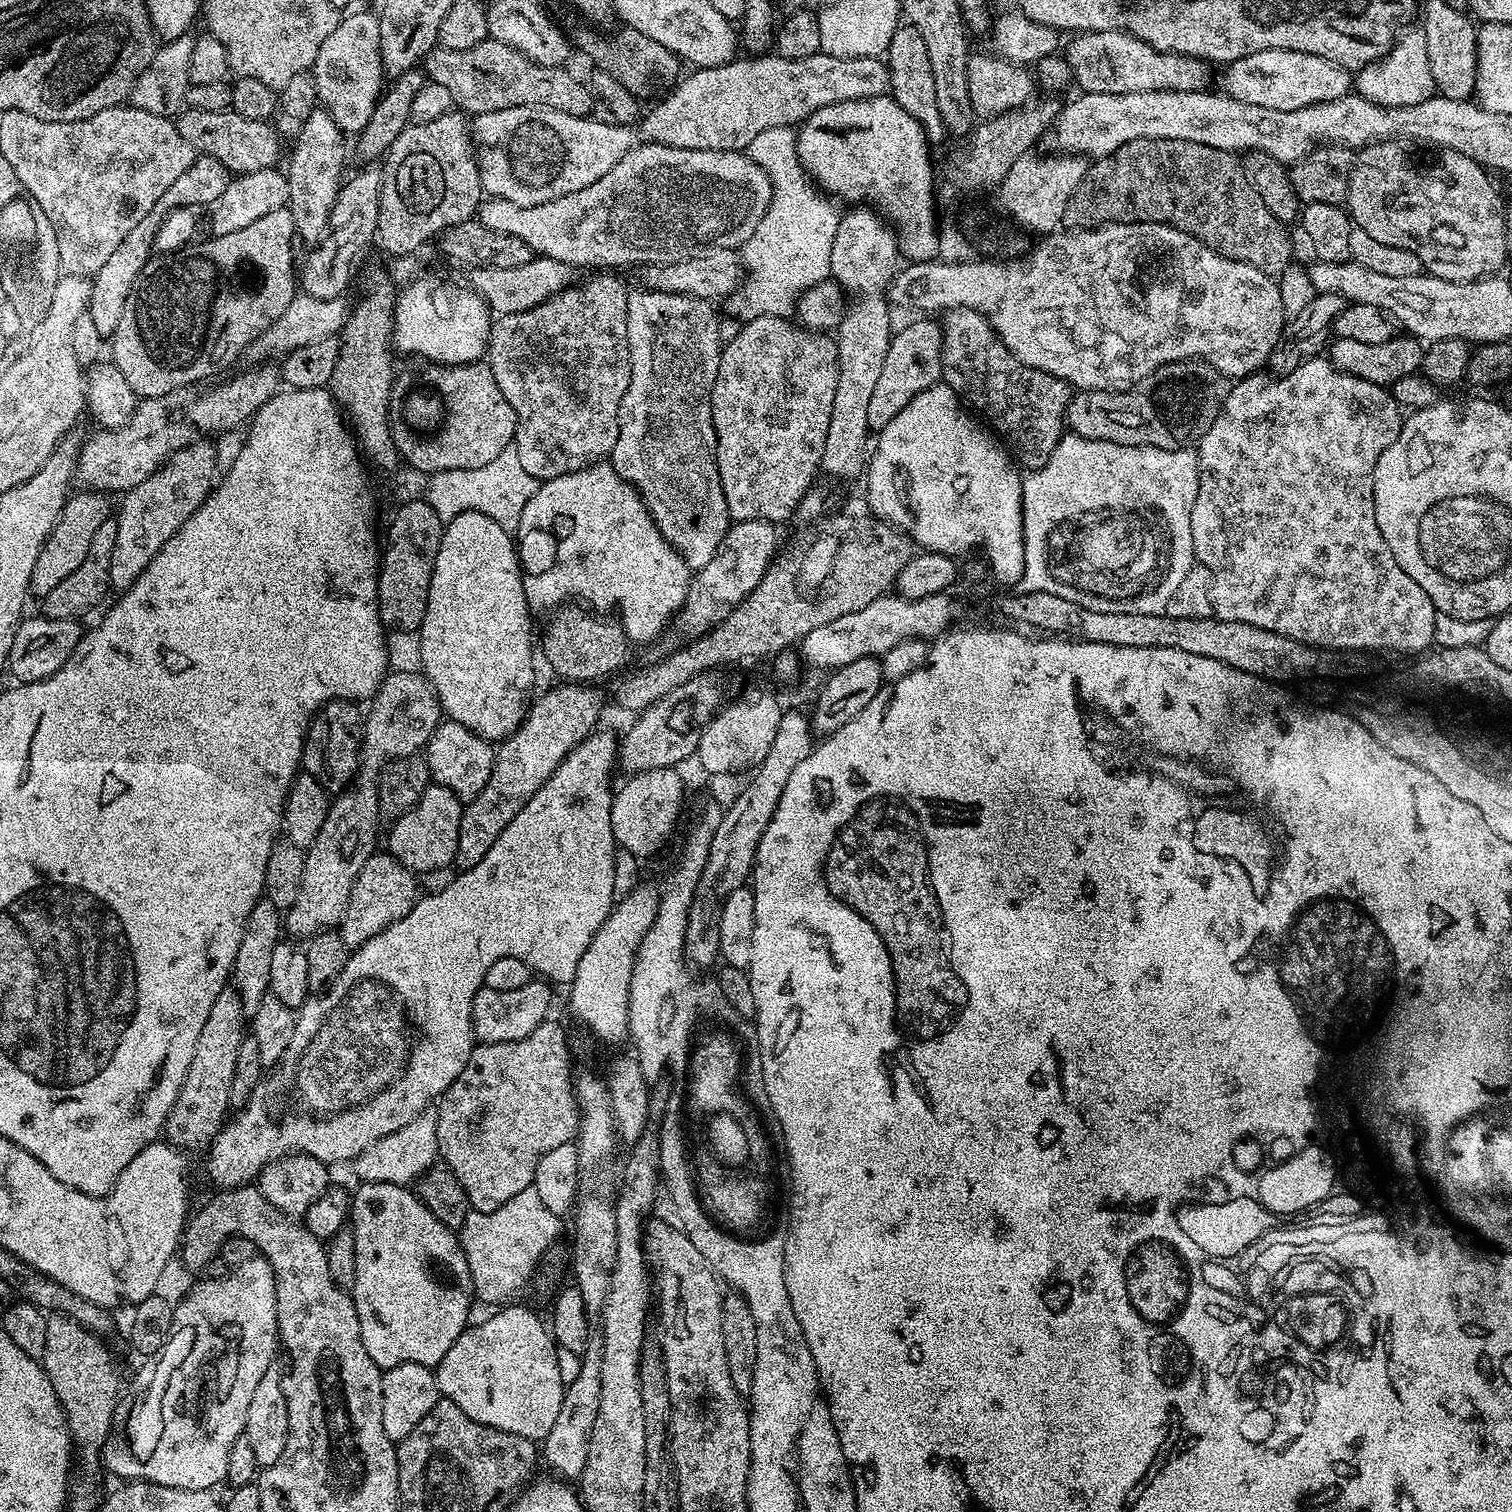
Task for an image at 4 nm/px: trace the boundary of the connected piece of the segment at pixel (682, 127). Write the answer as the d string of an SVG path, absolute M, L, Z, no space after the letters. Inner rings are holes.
M820 51L810 58L782 58L777 54L756 56L753 60L737 58L718 68L690 71L659 101L660 105L640 124L640 140L650 144L665 144L671 148L734 152L746 150L762 130L792 128L808 119L810 114L824 112L831 104L848 104L851 100L872 102L889 91L892 73L887 63L875 56L834 58Z

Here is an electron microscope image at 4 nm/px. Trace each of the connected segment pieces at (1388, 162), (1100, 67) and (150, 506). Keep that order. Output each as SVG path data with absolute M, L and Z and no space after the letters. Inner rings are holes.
M1377 142L1365 144L1355 153L1352 169L1348 171L1348 199L1346 201L1346 211L1353 225L1366 230L1366 234L1370 234L1370 238L1374 238L1378 242L1386 242L1386 246L1398 246L1402 250L1410 250L1410 254L1418 254L1423 271L1430 276L1446 278L1454 282L1466 282L1467 280L1481 280L1483 276L1499 273L1500 267L1508 260L1508 247L1510 247L1510 241L1506 236L1506 222L1504 221L1506 201L1500 197L1499 190L1492 185L1492 180L1488 177L1491 175L1486 171L1484 165L1465 156L1459 156L1457 152L1448 152L1445 155L1445 160L1437 168L1419 168L1412 161L1411 154L1403 152L1399 146L1401 147L1396 142Z
M1082 32L1071 37L1072 40L1068 44L1068 49L1062 52L1065 60L1067 60L1070 70L1072 71L1073 81L1077 85L1081 84L1084 92L1093 92L1094 94L1146 94L1147 92L1203 92L1209 87L1208 84L1208 68L1209 65L1198 59L1197 56L1179 56L1173 52L1160 52L1158 49L1150 46L1146 42L1142 42L1138 38L1134 38L1125 32Z
M197 442L189 445L188 448L180 449L173 456L169 457L156 472L150 474L148 478L138 486L134 486L131 492L127 493L123 497L124 505L120 508L120 513L115 517L118 522L118 538L116 539L116 545L114 546L114 554L112 555L112 561L110 562L110 585L113 589L120 588L119 590L128 589L131 584L139 578L140 575L146 570L146 566L150 566L150 562L157 554L162 550L162 546L166 546L166 542L170 542L170 538L176 535L176 531L192 517L194 510L198 510L202 506L202 502L213 491L214 479L212 475L216 472L216 448L212 444L206 444L210 442Z

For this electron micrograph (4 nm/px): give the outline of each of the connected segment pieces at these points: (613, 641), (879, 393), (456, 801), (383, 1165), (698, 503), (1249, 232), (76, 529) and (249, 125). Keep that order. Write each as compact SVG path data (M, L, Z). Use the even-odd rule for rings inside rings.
M561 607L551 613L552 621L544 632L544 656L554 671L568 682L594 680L616 671L628 660L630 641L619 619L607 620L580 608Z
M939 323L924 324L921 328L904 328L892 337L892 345L886 350L886 362L882 362L882 375L874 385L874 395L866 418L868 427L881 430L892 418L920 392L937 383L942 376L940 345L942 328Z
M429 783L420 801L405 816L391 821L387 851L413 874L436 872L447 864L451 865L456 859L458 830L463 813L460 797L455 796L446 786Z
M425 1110L409 1124L402 1126L402 1130L394 1130L394 1134L386 1134L381 1140L375 1140L363 1154L351 1161L350 1168L356 1171L357 1181L365 1184L386 1182L408 1186L419 1181L437 1163L439 1155L436 1112Z
M644 290L646 292L629 291L628 294L628 317L626 318L626 334L630 342L630 386L626 390L626 394L620 403L620 417L618 418L618 442L614 446L610 457L612 463L611 471L615 473L621 481L625 480L628 484L636 487L635 495L642 501L643 507L652 515L651 523L662 535L664 541L677 552L683 560L688 564L689 569L699 570L706 566L706 562L710 562L710 558L716 556L718 546L722 542L722 538L728 533L730 527L730 517L728 507L726 506L726 494L722 490L722 482L720 481L720 470L716 461L716 431L714 430L714 418L712 417L712 391L714 390L714 382L716 375L720 369L720 349L722 347L722 339L720 340L720 316L716 313L717 305L711 300L700 300L696 296L683 296L681 292L660 292L657 290ZM628 428L686 428L680 434L674 434L674 452L672 446L668 444L668 456L674 454L674 460L646 460L646 456L654 456L656 452L644 454L640 456L640 460L634 460L636 456L630 454L630 450L646 450L646 446L642 446L642 442L646 440L638 440L636 436L630 436Z
M1142 138L1134 142L1126 142L1117 152L1112 153L1110 162L1096 162L1093 164L1096 165L1093 168L1091 165L1085 171L1084 181L1080 184L1080 189L1074 193L1072 201L1066 206L1066 214L1063 219L1065 225L1098 228L1102 222L1124 222L1131 217L1133 221L1141 224L1169 224L1170 226L1174 226L1194 238L1198 238L1210 250L1214 250L1231 260L1246 262L1271 277L1275 277L1277 274L1283 272L1289 264L1293 263L1292 240L1288 237L1289 229L1282 222L1278 222L1278 218L1274 218L1274 214L1270 214L1270 210L1266 210L1266 202L1262 202L1262 198L1258 198L1258 190L1254 190L1254 186L1250 186L1250 182L1244 173L1243 163L1233 153L1223 152L1214 146L1202 146L1202 142L1175 140L1174 138Z
M80 490L77 496L76 493L69 495L60 520L46 538L38 554L38 562L34 562L31 591L35 595L37 592L37 597L43 598L46 594L50 594L50 590L54 590L58 582L70 578L70 574L74 574L74 570L78 570L78 566L86 562L90 554L90 542L94 542L94 533L98 530L98 526L102 526L102 522L110 519L108 500L109 497L105 493L91 490Z
M187 107L177 117L175 125L182 138L185 138L199 155L222 162L233 174L273 168L280 162L278 161L282 152L280 138L269 121L246 119L231 109L210 111Z

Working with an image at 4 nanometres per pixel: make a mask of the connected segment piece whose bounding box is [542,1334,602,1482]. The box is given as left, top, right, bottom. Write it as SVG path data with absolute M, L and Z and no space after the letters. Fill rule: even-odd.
M589 1335L588 1345L580 1356L578 1378L566 1385L562 1398L562 1410L550 1426L550 1434L542 1441L542 1460L553 1468L557 1477L568 1482L579 1481L586 1466L586 1454L590 1450L590 1434L598 1418L598 1405L602 1398L602 1342L599 1335Z

